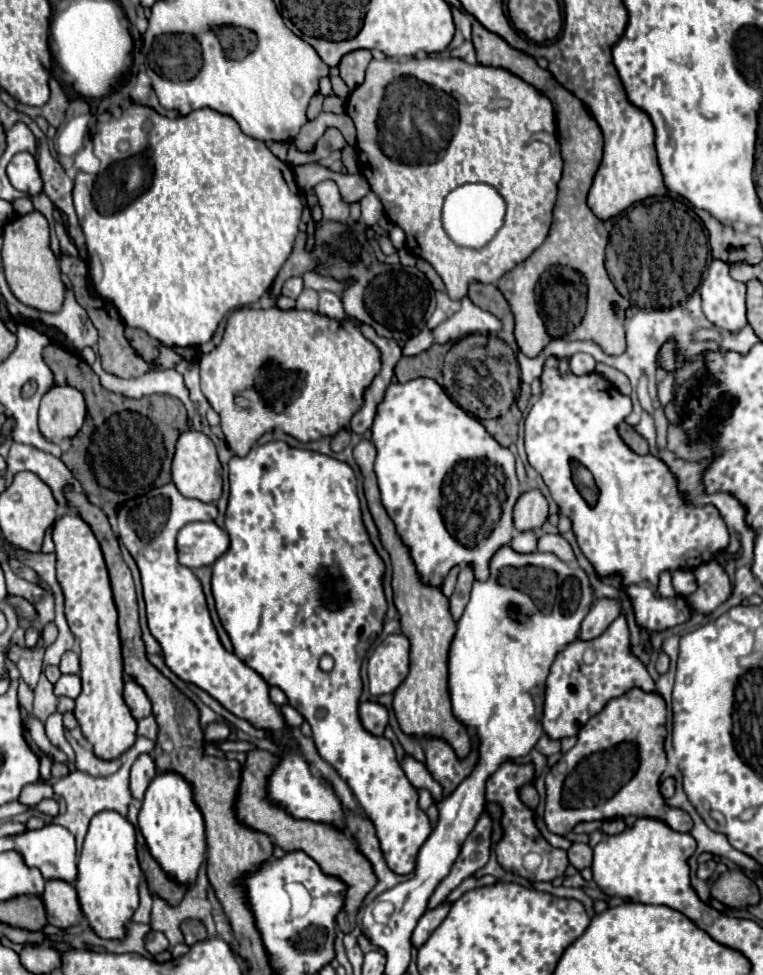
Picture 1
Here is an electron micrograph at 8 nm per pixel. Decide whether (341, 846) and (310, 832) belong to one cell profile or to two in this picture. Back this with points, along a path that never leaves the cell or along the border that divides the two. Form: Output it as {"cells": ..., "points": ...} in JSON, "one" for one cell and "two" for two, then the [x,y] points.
{"cells":"one","points":[[315,842]]}

